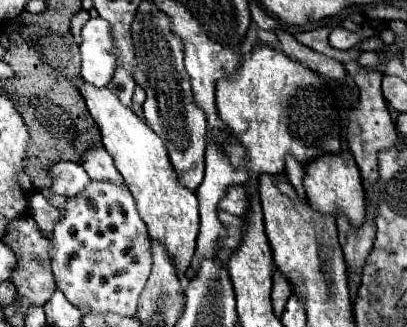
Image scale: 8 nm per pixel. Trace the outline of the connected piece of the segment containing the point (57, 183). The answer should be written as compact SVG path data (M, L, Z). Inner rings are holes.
M55 162L47 172L53 180L51 190L63 196L79 194L79 190L83 190L83 186L89 182L87 172L77 162Z

